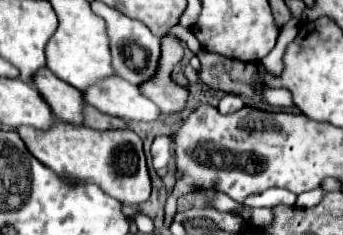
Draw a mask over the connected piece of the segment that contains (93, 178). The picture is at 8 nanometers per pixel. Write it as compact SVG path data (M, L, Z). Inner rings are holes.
M56 119L46 131L20 127L16 133L26 143L28 151L60 177L68 177L82 183L94 183L104 193L124 205L140 205L150 197L150 177L142 151L140 137L130 129L94 131L84 125L72 125Z

